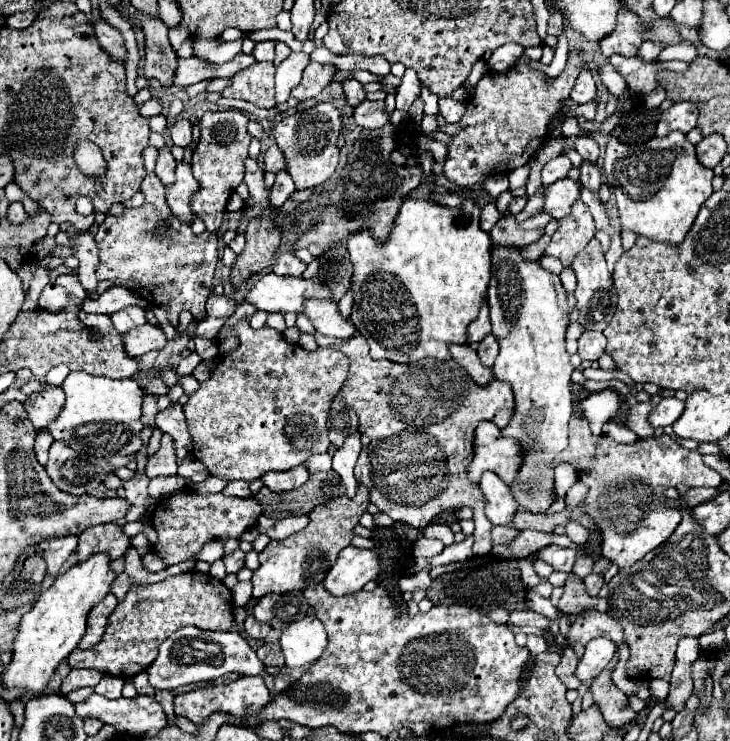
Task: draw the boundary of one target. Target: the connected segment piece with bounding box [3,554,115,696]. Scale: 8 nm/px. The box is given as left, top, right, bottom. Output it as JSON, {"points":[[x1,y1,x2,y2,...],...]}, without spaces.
{"points":[[95,554,83,564,71,566,65,574,57,576,53,586,41,594,35,606,21,618,19,632,13,640,13,658,3,672,3,686,7,690,21,690,21,694,41,694,55,668,65,660,85,634,85,620,89,610,109,592,115,574,109,570,109,560]]}

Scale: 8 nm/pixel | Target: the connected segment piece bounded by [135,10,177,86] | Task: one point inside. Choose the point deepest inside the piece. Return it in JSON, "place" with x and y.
{"place":[160,60]}

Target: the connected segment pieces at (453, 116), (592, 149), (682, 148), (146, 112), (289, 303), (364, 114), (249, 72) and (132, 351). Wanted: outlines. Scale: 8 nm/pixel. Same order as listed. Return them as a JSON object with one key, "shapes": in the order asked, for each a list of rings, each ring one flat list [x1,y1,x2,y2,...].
{"shapes":[[[449,96,441,98,439,100,439,114,445,118,445,122,457,122,465,112,465,104,463,102,457,102]],[[579,136,577,142,575,142,575,148,577,148,577,152,581,154,583,160,591,160,593,164,597,162,597,158,599,158,599,146,597,146,597,142,593,138]],[[671,132,665,138,651,138,647,144,639,146,627,146,611,138,603,158,603,172,617,200,621,228,669,246,679,246,683,242,699,208,713,194,713,170,697,162,695,146,689,144,681,132]],[[151,98,149,102,145,102,143,106,139,106,139,112,141,116,149,118,149,116,155,116,155,114,161,114,161,102,157,98]],[[265,274,259,282,255,282,247,294,245,302,253,304,257,310,265,310,269,314,299,314,303,310,303,302,309,298,329,298,331,292,317,278,295,278,295,276,277,276]],[[363,100,363,102,355,108,353,118,355,118,355,122,357,122,361,128,369,128,369,130,383,128,385,124,389,124,389,114,387,114,387,110,385,110,385,100,377,100,377,102]],[[255,62,243,72,235,74,233,84,227,86,221,96,245,100,257,108,275,108,273,74,275,66,271,62]],[[149,322,123,334,123,348,131,358,139,358,151,350,161,350,165,344,167,344,165,332]]]}

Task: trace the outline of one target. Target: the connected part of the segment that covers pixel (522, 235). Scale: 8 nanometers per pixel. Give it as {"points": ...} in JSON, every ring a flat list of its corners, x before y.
{"points":[[547,212,529,218,525,222,515,222,515,216,503,216,489,232,495,248,523,248,537,242,543,236,543,228,549,224,551,216]]}

